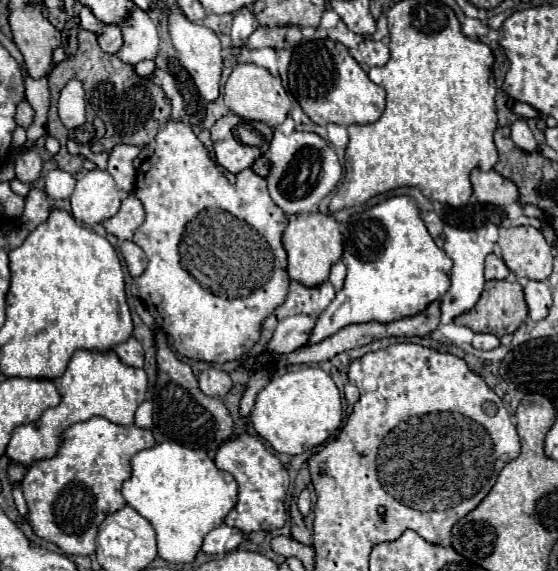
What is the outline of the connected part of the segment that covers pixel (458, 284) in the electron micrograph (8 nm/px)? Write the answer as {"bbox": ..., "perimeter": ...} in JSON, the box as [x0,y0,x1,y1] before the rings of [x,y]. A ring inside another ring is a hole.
{"bbox":[440,226,494,324],"perimeter":[[[446,226],[444,228],[444,252],[452,258],[454,266],[450,272],[450,288],[448,292],[442,296],[440,306],[442,306],[442,324],[452,322],[456,316],[460,316],[462,312],[468,312],[470,308],[474,308],[474,304],[478,302],[482,288],[484,288],[484,258],[494,252],[494,244],[486,240],[486,230],[478,228],[478,230],[460,230],[454,226]]]}

